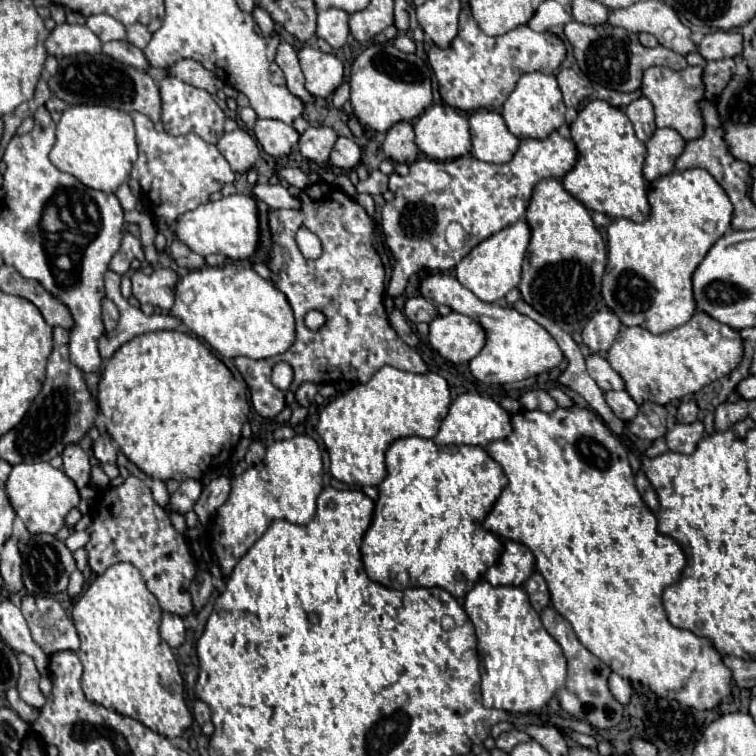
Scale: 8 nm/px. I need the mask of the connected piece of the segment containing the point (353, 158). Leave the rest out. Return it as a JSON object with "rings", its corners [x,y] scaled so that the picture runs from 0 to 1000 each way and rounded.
{"rings":[[[447,180],[444,190],[437,201],[437,214],[450,225],[463,225],[476,217],[476,206],[479,206],[479,198],[476,198],[476,193],[471,193],[468,185]]]}

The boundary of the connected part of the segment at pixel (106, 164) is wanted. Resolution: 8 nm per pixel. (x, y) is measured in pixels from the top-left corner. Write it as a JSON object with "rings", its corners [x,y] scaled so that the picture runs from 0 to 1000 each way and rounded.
{"rings":[[[122,138],[90,140],[82,148],[82,156],[74,164],[74,188],[66,201],[66,214],[77,225],[103,235],[111,246],[153,254],[156,246],[172,235],[177,206],[183,206],[177,164],[167,148]]]}

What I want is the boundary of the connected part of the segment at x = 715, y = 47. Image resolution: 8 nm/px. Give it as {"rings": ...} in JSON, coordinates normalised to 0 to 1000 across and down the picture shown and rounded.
{"rings":[[[950,40],[950,42],[934,45],[923,58],[923,71],[931,79],[971,77],[979,69],[981,69],[981,45],[968,40]]]}

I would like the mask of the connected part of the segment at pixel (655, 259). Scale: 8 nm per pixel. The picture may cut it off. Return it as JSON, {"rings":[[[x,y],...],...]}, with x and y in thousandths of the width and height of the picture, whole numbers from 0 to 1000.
{"rings":[[[929,222],[886,228],[857,249],[860,286],[852,294],[828,288],[804,299],[804,360],[796,368],[796,397],[825,431],[849,431],[876,442],[907,429],[918,415],[915,362],[939,325],[966,304],[968,270],[952,243]]]}

